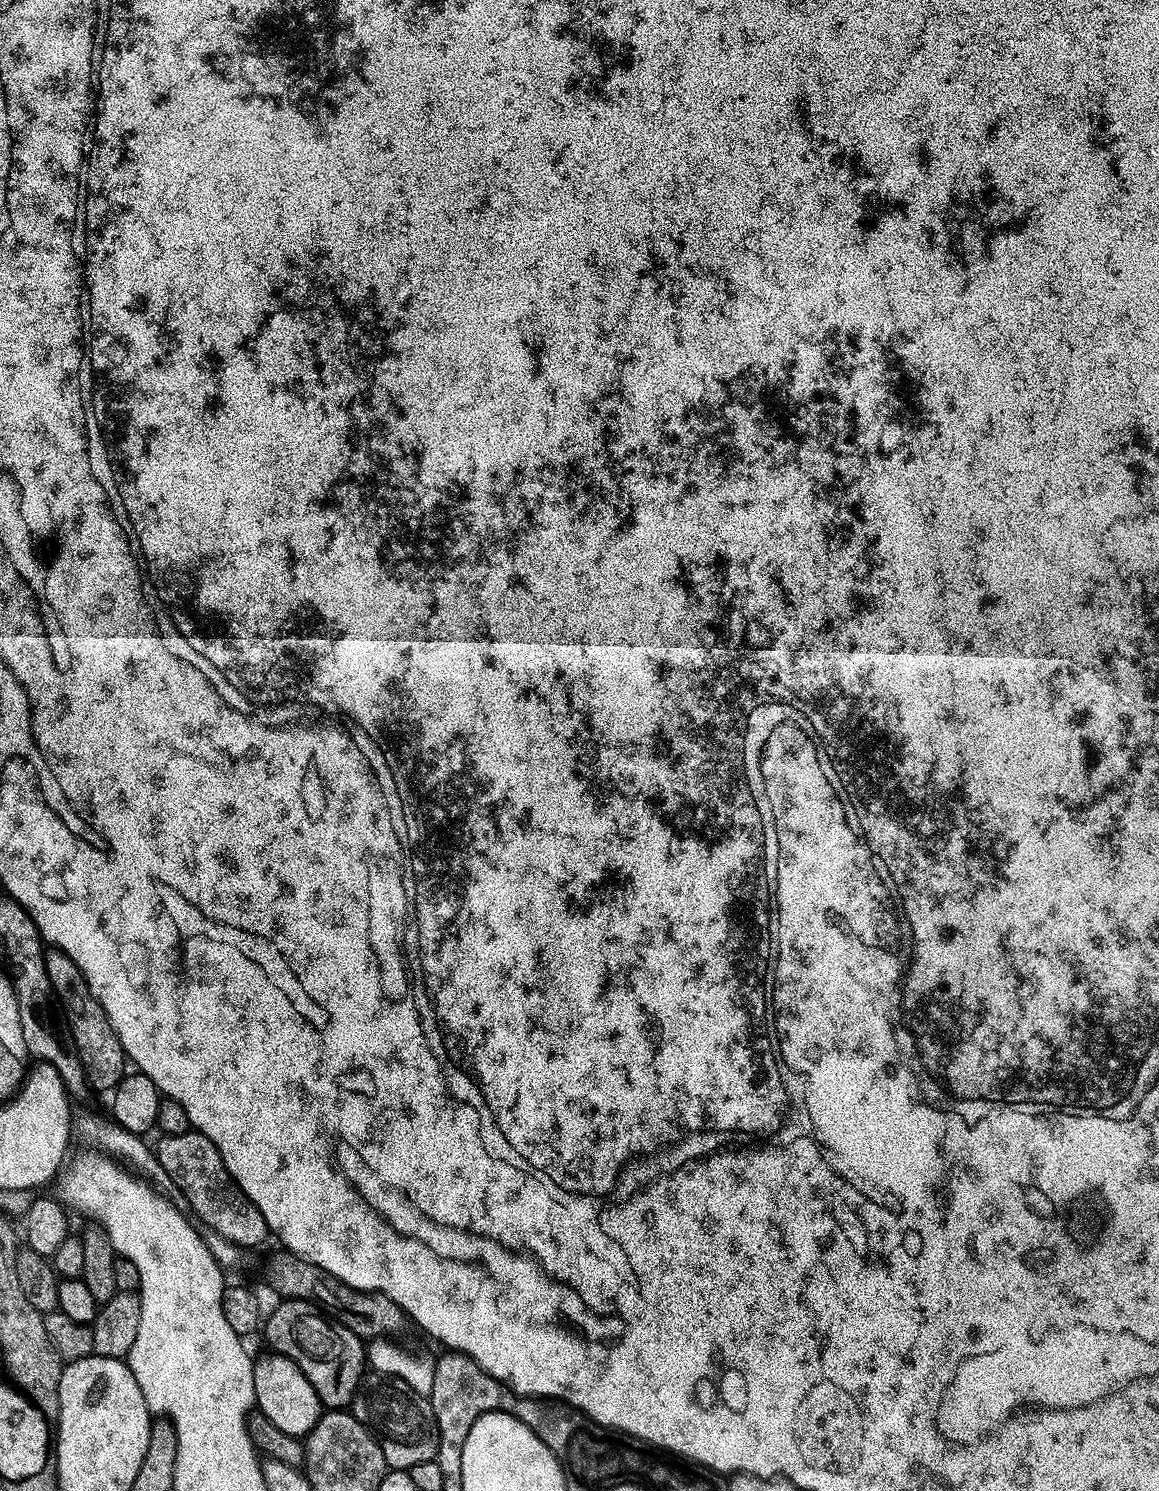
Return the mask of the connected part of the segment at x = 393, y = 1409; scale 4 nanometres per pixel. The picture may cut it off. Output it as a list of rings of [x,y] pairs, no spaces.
[[[379,1374],[365,1375],[352,1400],[350,1411],[375,1437],[389,1469],[407,1470],[418,1466],[418,1462],[436,1459],[439,1450],[439,1428],[429,1397],[406,1386],[402,1378]]]

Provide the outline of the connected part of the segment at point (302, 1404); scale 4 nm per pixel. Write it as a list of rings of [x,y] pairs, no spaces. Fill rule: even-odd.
[[[267,1354],[253,1363],[255,1407],[278,1430],[297,1438],[304,1438],[318,1422],[322,1413],[322,1405],[314,1386],[302,1374],[299,1366],[290,1358]]]

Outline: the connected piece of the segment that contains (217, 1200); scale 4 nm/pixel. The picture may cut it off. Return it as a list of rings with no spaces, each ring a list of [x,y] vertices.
[[[189,1130],[186,1134],[178,1134],[177,1136],[161,1135],[159,1139],[160,1141],[154,1144],[157,1160],[161,1164],[162,1170],[166,1170],[173,1180],[177,1190],[185,1196],[186,1202],[190,1206],[191,1215],[201,1225],[213,1228],[222,1238],[228,1239],[229,1242],[239,1245],[244,1250],[256,1248],[264,1239],[269,1239],[268,1224],[262,1218],[258,1206],[254,1206],[254,1202],[250,1202],[248,1195],[233,1182],[232,1175],[226,1170],[214,1142],[210,1142],[210,1138],[206,1138],[195,1130]]]

